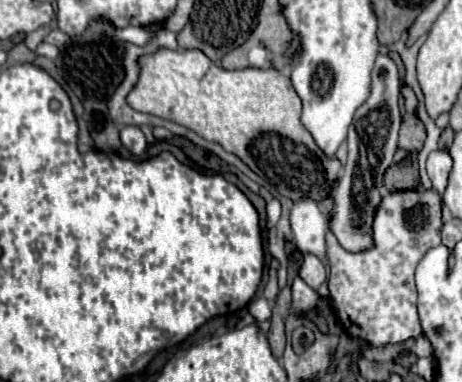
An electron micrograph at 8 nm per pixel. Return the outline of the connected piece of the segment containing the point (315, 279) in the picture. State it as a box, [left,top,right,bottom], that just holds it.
[300,255,326,289]

